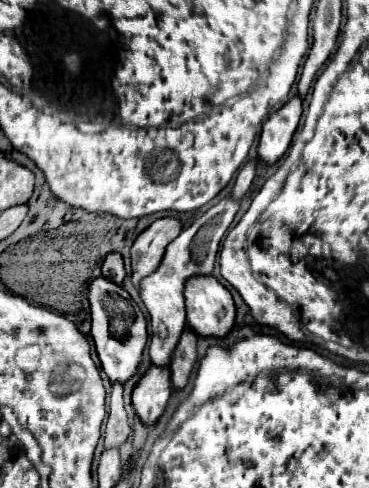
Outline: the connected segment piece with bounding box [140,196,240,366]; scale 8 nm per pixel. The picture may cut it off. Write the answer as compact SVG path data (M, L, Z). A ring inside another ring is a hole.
M232 196L222 198L210 210L206 210L200 218L196 218L192 222L192 226L182 230L180 236L166 246L164 258L162 258L160 266L156 268L156 272L146 276L144 280L140 280L140 298L150 314L152 336L150 336L148 352L150 352L150 358L154 364L168 366L168 354L172 354L172 346L176 346L176 338L180 338L180 330L184 328L184 316L186 316L184 314L184 296L182 296L184 282L190 276L212 272L216 254L220 248L220 240L226 234L228 226L232 224L238 208L240 208L238 198L232 198Z

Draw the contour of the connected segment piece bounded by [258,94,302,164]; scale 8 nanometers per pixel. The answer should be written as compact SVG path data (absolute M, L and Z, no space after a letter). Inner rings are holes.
M296 94L264 122L260 134L260 146L258 146L258 156L262 162L272 164L282 158L282 154L288 150L292 142L300 116L302 116L302 98L300 94Z

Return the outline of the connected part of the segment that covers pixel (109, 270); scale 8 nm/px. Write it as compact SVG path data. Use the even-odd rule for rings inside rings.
M110 252L110 254L104 258L102 274L104 274L106 278L112 278L116 284L122 284L126 272L124 272L124 260L122 260L122 254L120 254L120 252Z

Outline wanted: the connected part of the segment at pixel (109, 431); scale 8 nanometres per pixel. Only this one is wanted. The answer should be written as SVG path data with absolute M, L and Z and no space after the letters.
M112 382L108 402L110 402L110 412L108 412L108 420L106 420L104 446L118 448L120 444L124 444L128 440L128 436L132 432L126 410L124 410L124 402L122 402L122 386L118 382Z

